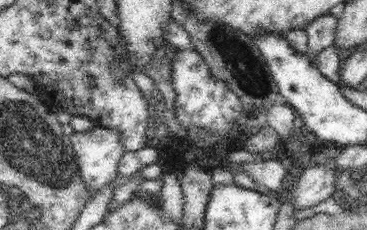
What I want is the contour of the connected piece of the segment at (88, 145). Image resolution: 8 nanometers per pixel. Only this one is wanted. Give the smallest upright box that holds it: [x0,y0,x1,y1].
[70,129,126,197]

